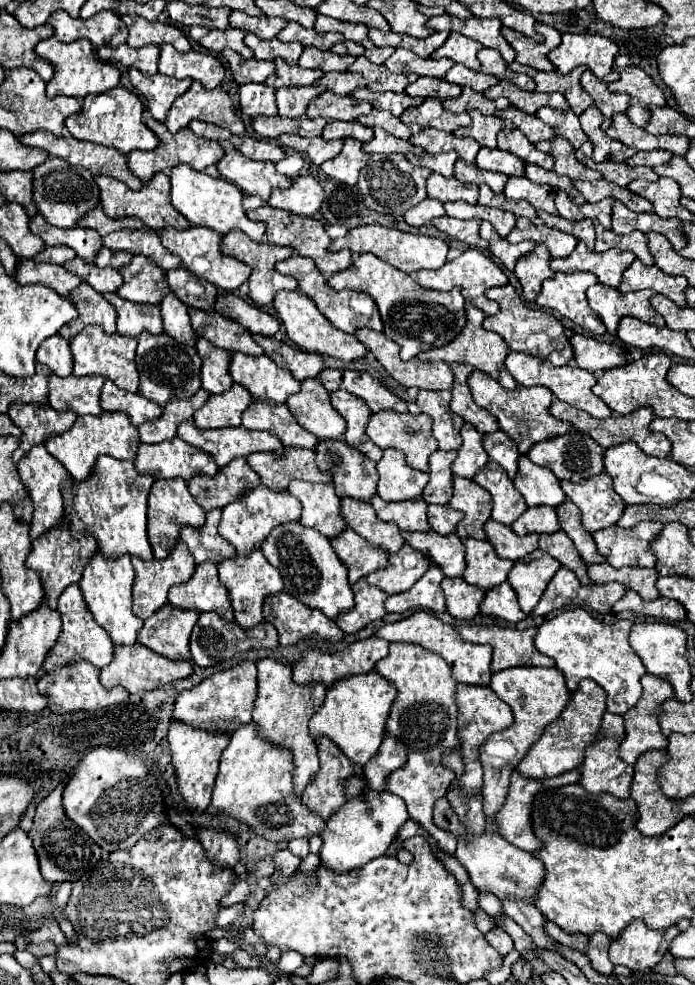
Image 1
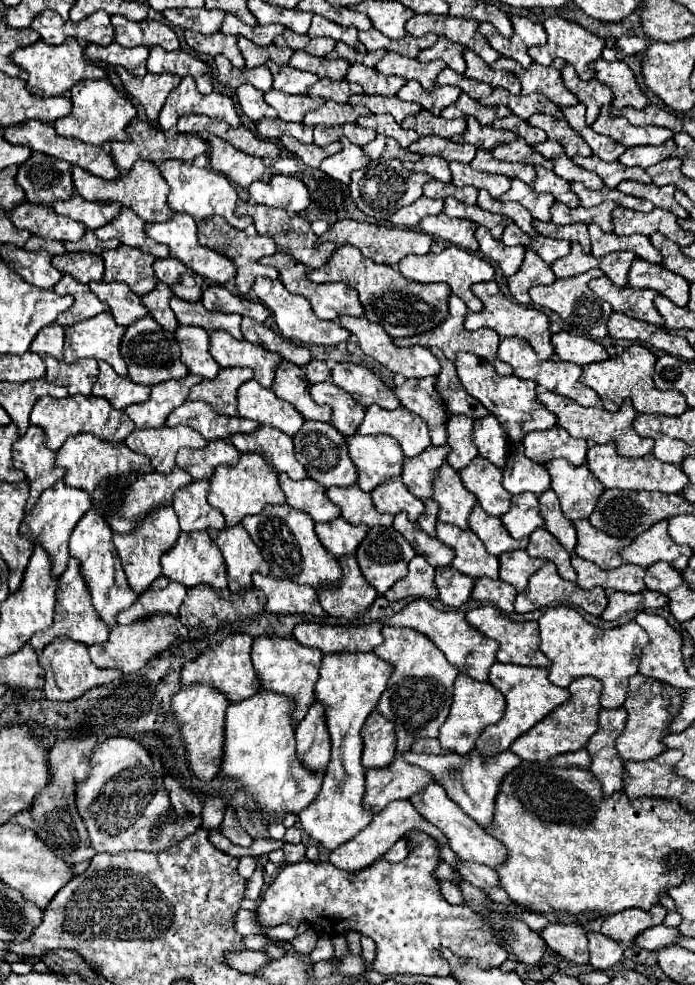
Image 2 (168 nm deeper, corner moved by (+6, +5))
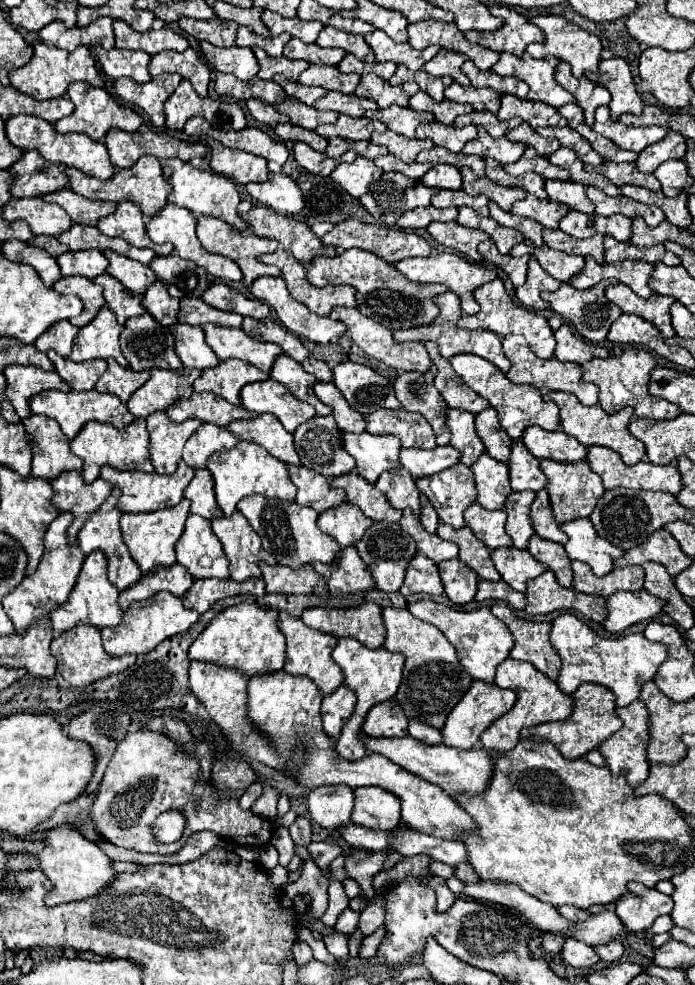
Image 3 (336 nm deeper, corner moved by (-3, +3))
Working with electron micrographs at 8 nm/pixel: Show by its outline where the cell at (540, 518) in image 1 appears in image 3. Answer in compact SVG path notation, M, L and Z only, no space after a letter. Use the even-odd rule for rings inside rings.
M520 491L520 493L510 493L506 501L506 531L514 541L514 547L526 549L528 539L534 535L532 527L532 517L528 515L528 507L532 505L532 499L536 497L534 491Z

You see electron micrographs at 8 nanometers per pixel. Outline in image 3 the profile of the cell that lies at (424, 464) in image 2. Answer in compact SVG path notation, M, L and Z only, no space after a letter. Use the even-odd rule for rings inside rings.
M452 445L434 447L428 451L426 449L402 449L400 451L400 463L404 469L410 471L414 481L440 473L446 467L452 467L458 459L460 459L460 451L456 451L456 447Z

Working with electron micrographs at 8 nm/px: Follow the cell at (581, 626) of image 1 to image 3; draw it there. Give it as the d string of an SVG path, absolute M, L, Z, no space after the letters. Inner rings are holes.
M572 611L562 613L552 623L550 643L562 659L562 671L558 677L558 687L572 695L582 683L598 683L608 687L616 695L616 705L626 707L638 695L646 681L650 681L660 663L666 659L666 647L662 643L652 643L644 639L642 633L628 633L624 637L600 637L584 621L580 621Z

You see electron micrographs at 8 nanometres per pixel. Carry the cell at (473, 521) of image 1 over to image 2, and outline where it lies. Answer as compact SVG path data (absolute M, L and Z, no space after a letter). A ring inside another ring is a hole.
M443 463L435 481L433 495L439 505L439 521L449 523L461 529L467 529L467 519L471 509L475 507L475 495L467 491L459 479L459 471L455 471L449 463Z

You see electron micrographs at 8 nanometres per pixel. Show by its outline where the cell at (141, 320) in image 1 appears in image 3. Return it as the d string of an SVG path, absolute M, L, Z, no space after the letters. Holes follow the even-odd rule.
M108 273L96 277L94 283L104 289L104 299L108 307L116 313L116 319L120 325L124 325L130 317L146 313L146 309L142 307L142 295L128 291L124 285L120 285L120 281L110 277Z

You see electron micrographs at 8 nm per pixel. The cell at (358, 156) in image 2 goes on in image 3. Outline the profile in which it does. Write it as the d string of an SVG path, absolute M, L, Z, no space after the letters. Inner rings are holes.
M356 157L352 163L340 163L330 177L342 185L352 197L362 197L368 191L368 185L372 181L378 181L382 175L382 171L374 165L372 159L364 159L364 157Z

